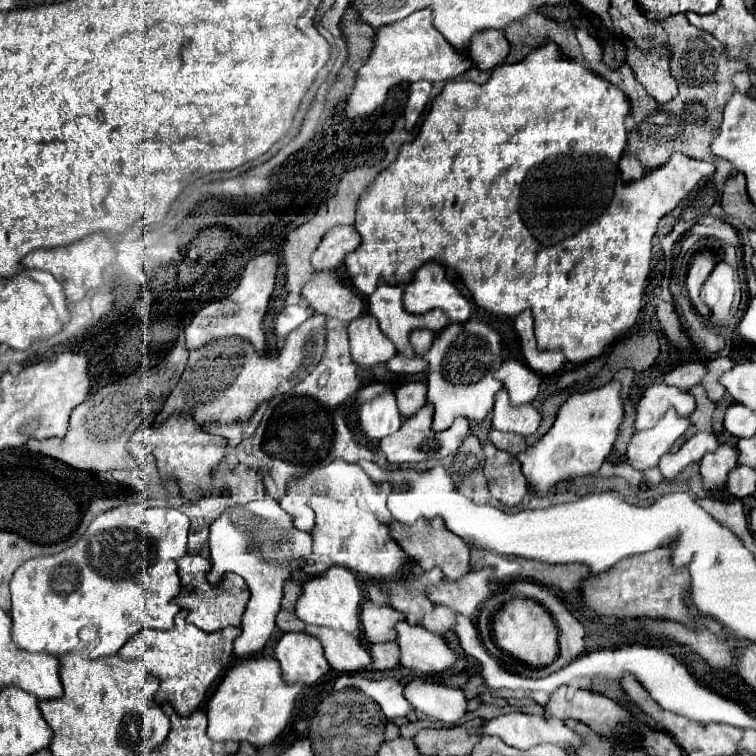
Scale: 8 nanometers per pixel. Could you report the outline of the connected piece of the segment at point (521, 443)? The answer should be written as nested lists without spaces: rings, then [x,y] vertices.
[[[491,431],[489,433],[489,439],[491,443],[501,449],[501,451],[507,451],[509,455],[517,457],[521,451],[527,449],[527,443],[525,443],[525,437],[519,437],[515,433],[501,433],[501,431]]]

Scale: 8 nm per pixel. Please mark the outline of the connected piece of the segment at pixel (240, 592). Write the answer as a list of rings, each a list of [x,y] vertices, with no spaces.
[[[185,555],[177,561],[177,573],[181,577],[181,593],[175,597],[175,603],[181,609],[187,609],[187,621],[201,627],[203,631],[217,631],[223,627],[239,627],[241,617],[245,613],[247,601],[249,601],[249,589],[245,581],[237,575],[225,577],[221,585],[211,585],[207,581],[207,575],[211,571],[211,563],[199,555]]]

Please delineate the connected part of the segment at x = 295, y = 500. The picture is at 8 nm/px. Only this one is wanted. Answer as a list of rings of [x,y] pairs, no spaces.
[[[297,483],[289,487],[289,493],[281,499],[281,507],[295,519],[295,527],[301,531],[311,531],[315,525],[315,513],[307,505],[307,499],[301,499],[301,489]]]

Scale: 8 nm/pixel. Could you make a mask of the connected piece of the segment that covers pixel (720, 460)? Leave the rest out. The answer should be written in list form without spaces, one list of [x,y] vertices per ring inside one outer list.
[[[719,445],[717,451],[707,453],[699,465],[705,489],[721,487],[725,485],[727,475],[737,467],[737,449],[731,445]]]

